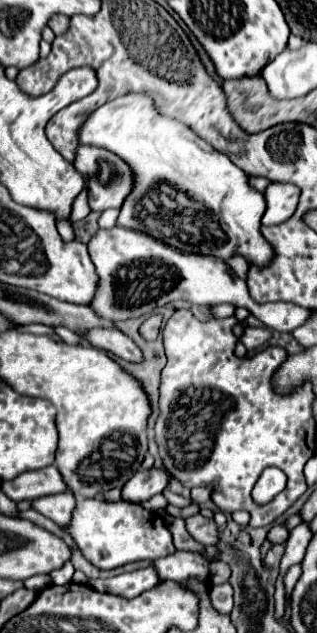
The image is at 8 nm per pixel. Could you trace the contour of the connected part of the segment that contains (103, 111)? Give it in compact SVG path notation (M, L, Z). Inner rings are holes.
M128 93L96 107L80 125L78 141L80 145L94 145L112 151L132 169L134 187L122 205L118 225L140 229L134 205L140 201L146 187L154 187L154 179L166 179L166 183L182 187L182 191L192 199L202 201L200 217L188 219L188 225L182 223L182 235L174 235L174 239L178 239L178 249L186 247L188 253L212 255L222 261L242 255L250 265L258 267L266 267L272 261L274 249L260 231L260 221L266 211L264 193L250 185L250 177L236 167L228 155L202 141L194 131L190 131L190 127L162 117L152 107L148 95Z

